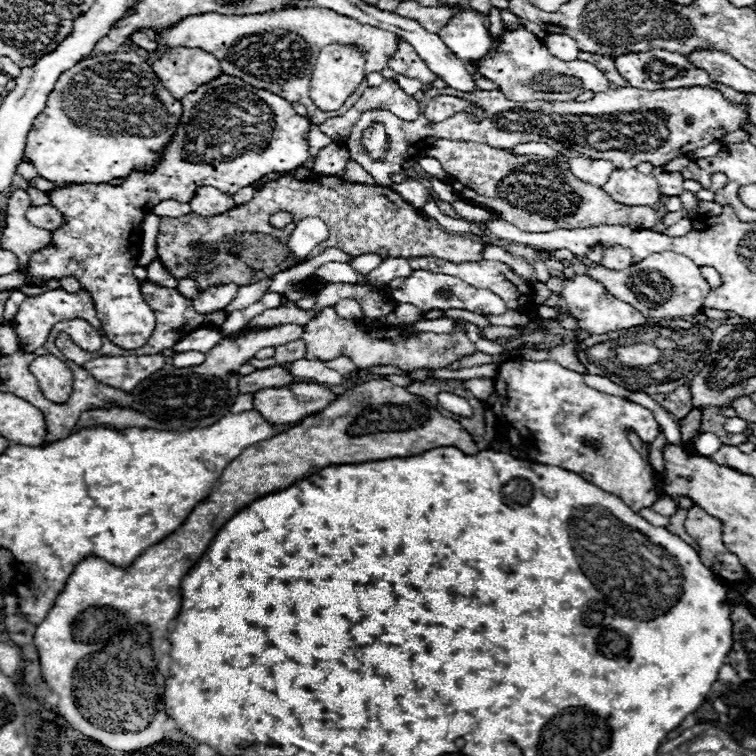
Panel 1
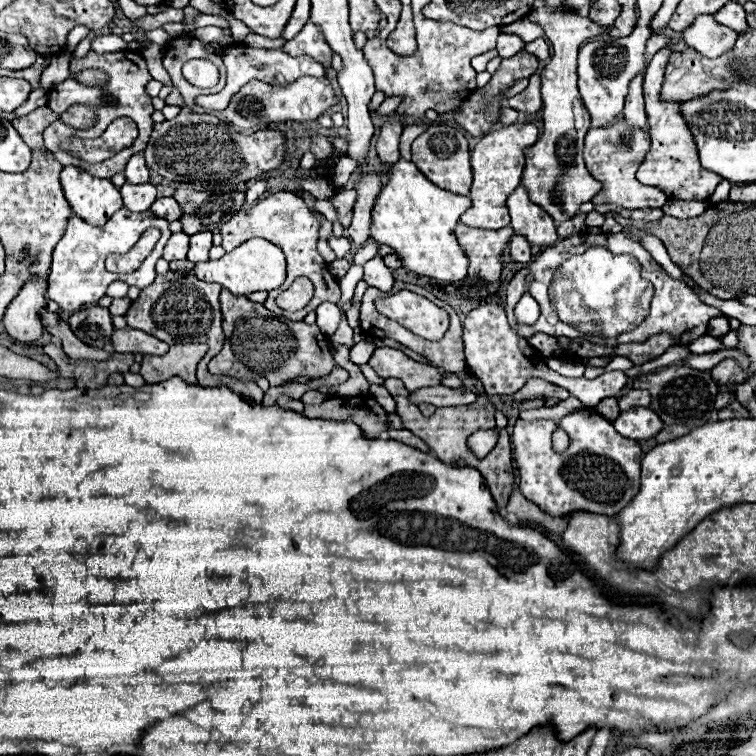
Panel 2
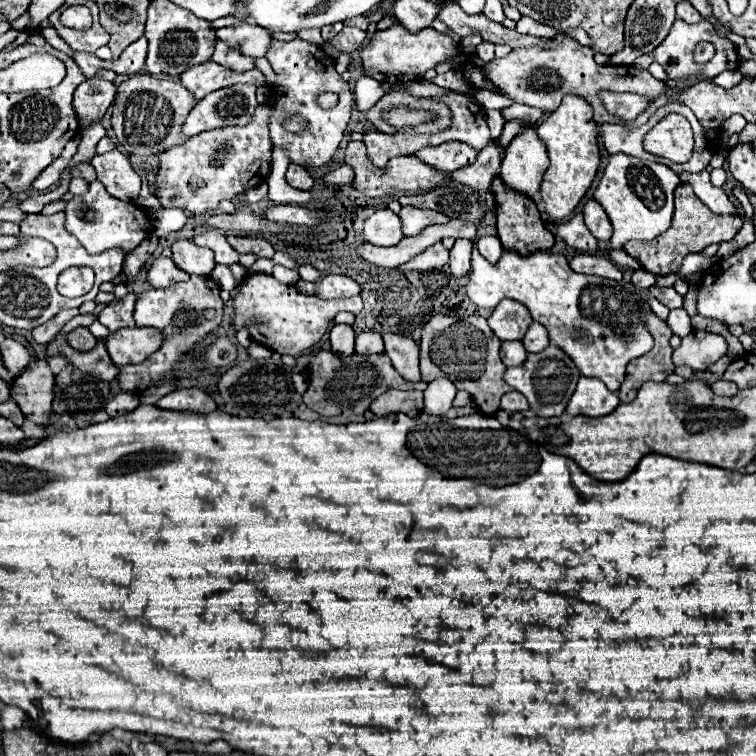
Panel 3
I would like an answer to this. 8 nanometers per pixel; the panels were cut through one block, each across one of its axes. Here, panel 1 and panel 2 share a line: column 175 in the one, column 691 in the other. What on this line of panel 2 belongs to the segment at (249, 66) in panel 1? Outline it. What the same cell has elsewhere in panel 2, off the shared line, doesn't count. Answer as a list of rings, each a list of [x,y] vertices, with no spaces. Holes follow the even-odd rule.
[[[698,16],[692,26],[688,26],[684,32],[684,42],[704,54],[706,58],[722,56],[724,52],[734,48],[734,42],[738,34],[714,20],[714,16]]]

